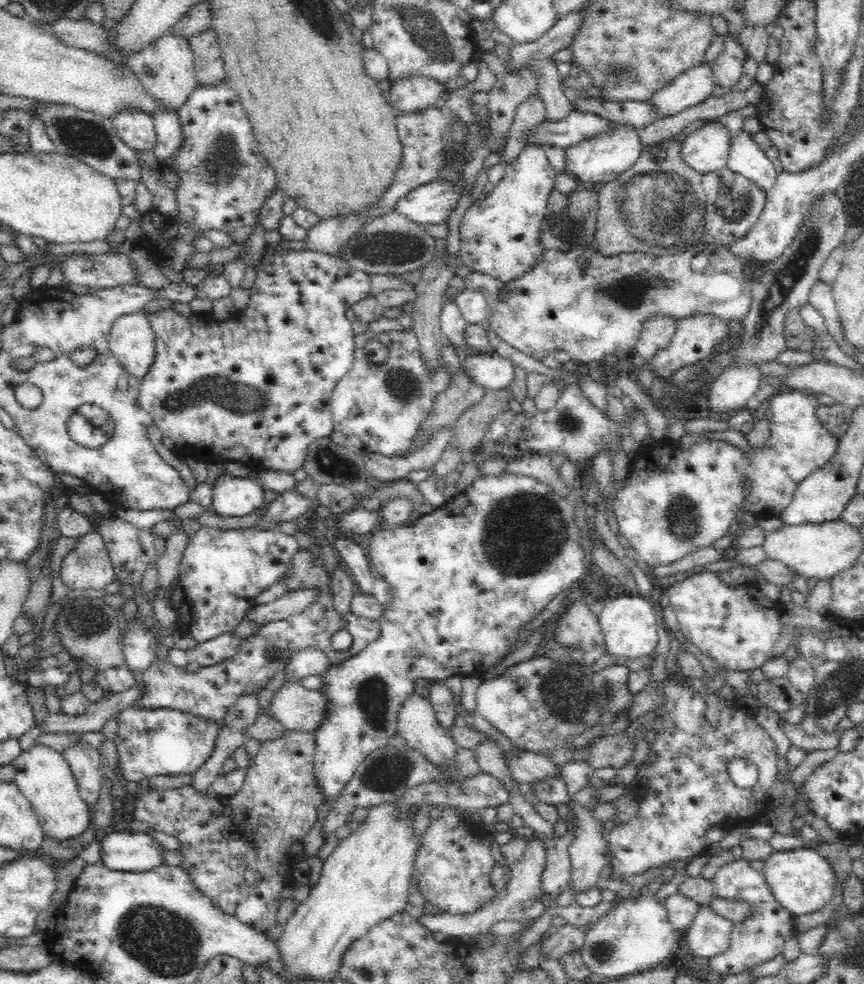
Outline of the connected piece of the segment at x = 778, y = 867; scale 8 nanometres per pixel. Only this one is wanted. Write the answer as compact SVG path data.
M810 848L773 852L764 864L766 865L763 870L764 879L770 885L772 895L793 916L813 913L826 906L830 907L838 886L841 886L828 860Z

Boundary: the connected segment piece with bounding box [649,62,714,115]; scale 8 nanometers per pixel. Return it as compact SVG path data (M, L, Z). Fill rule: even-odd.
M702 62L676 76L649 100L661 114L676 114L706 100L714 88L713 63Z

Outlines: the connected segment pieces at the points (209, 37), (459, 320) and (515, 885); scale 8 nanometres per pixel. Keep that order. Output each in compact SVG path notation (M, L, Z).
M208 28L187 39L193 52L199 84L218 84L226 77L226 73L215 31Z
M454 301L445 302L440 312L439 321L441 322L443 338L449 339L454 344L456 353L458 353L457 358L460 362L464 361L468 357L465 352L467 345L464 341L464 330L467 323L464 321L464 317Z
M531 833L530 842L522 856L522 860L518 864L511 867L511 878L505 890L494 897L489 903L486 903L482 908L474 912L463 915L452 915L448 912L443 912L440 915L425 914L420 918L419 923L425 926L432 932L443 932L448 934L451 939L462 937L474 937L477 934L489 931L489 929L498 922L505 920L522 922L522 920L530 920L540 917L545 908L542 905L542 872L545 868L546 848L544 838L539 834Z

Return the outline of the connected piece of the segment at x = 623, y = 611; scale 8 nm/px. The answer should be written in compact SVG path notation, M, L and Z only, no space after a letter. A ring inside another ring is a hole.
M624 594L616 598L602 600L602 613L598 616L599 625L605 636L606 655L622 658L648 657L654 653L659 636L657 633L657 620L653 609L647 600L639 594Z

